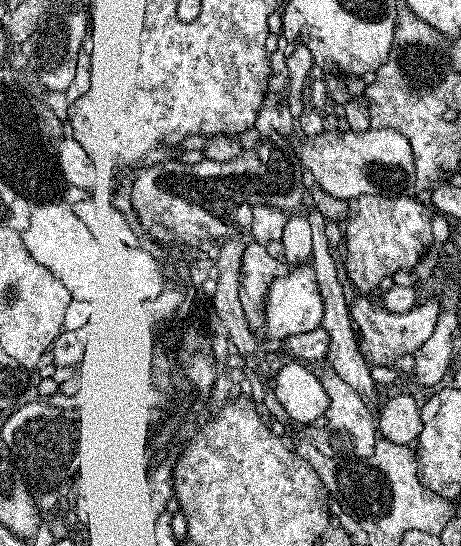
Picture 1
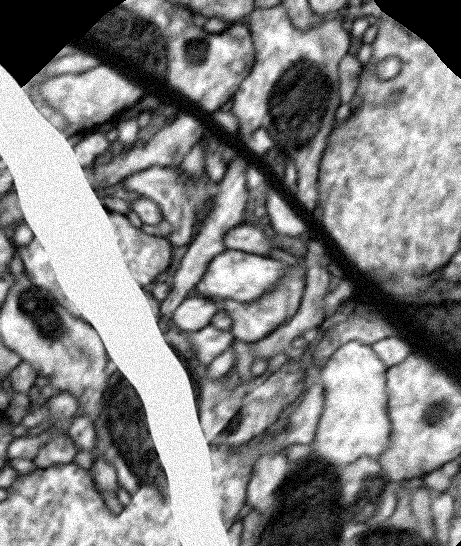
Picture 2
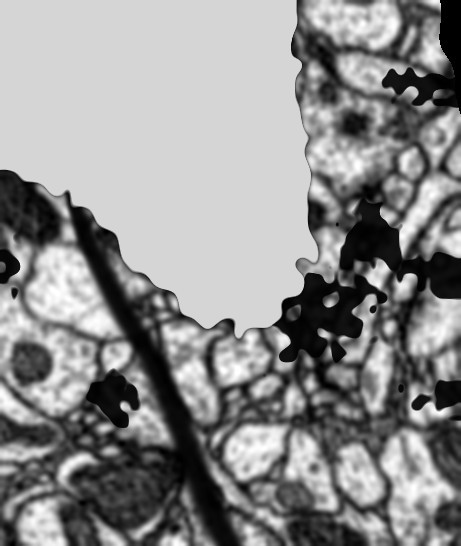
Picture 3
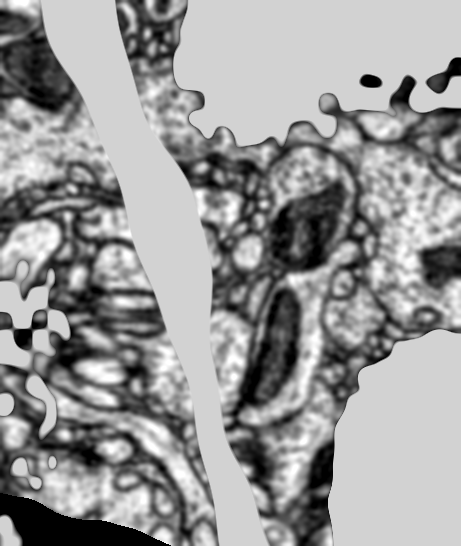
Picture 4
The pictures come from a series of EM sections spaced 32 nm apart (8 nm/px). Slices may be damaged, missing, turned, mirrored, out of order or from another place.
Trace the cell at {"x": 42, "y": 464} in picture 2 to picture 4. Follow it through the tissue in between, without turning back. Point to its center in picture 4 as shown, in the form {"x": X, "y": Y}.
{"x": 347, "y": 322}

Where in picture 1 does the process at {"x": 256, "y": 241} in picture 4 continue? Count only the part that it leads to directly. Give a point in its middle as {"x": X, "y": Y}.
{"x": 298, "y": 234}

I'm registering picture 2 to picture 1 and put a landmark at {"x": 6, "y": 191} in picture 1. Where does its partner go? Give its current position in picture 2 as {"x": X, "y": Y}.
{"x": 349, "y": 493}

